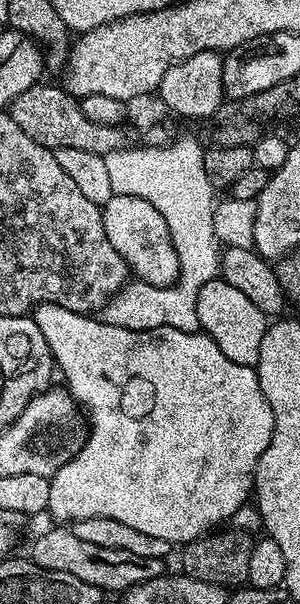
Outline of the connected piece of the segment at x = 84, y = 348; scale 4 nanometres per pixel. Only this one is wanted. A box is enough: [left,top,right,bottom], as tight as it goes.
[30,302,274,547]

